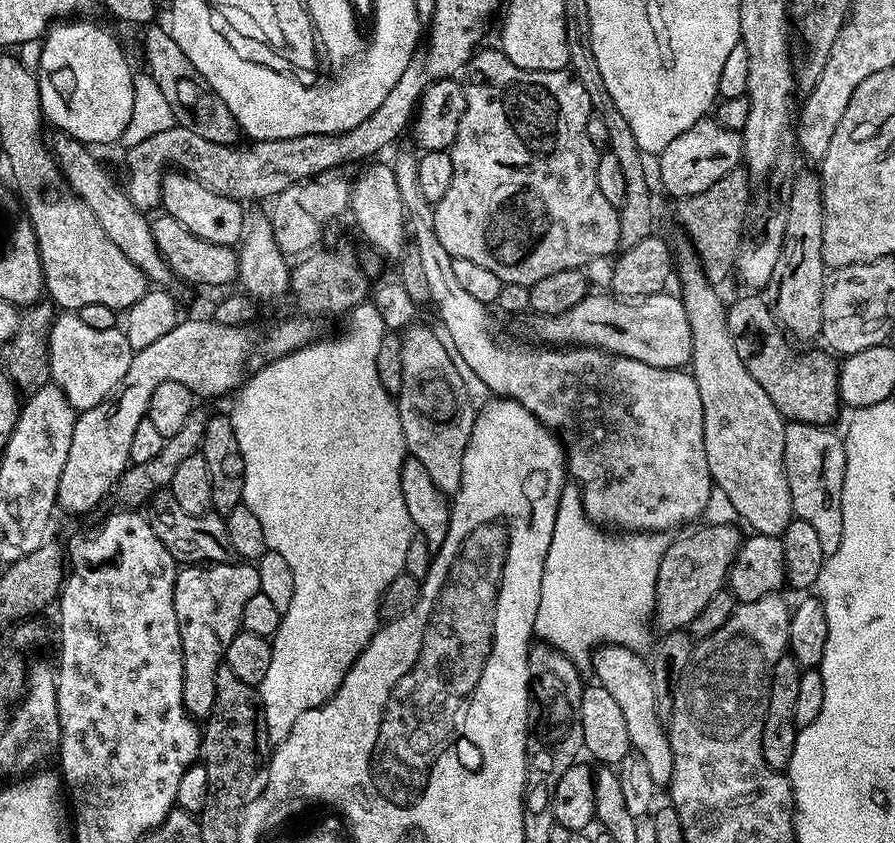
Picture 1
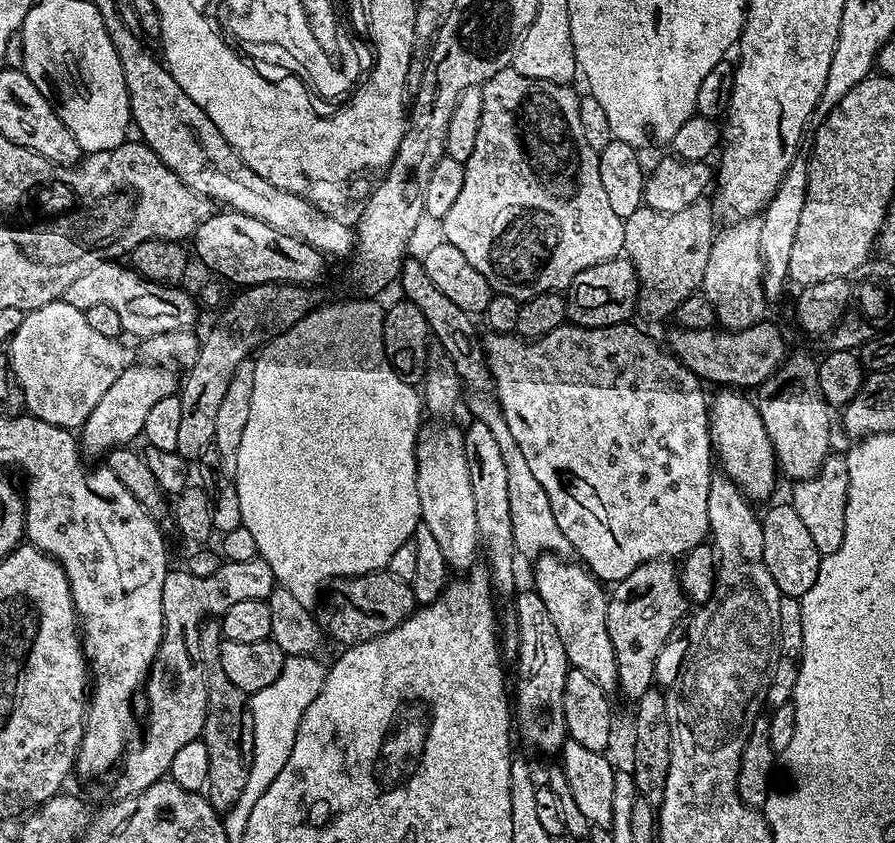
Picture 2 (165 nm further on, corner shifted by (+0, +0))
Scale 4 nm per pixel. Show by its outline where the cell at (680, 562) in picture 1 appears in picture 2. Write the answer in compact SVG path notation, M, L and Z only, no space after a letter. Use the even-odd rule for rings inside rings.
M668 558L651 560L638 566L638 570L634 570L634 574L615 581L613 588L616 589L611 589L608 597L606 630L610 634L610 642L614 646L614 658L618 666L616 682L619 695L629 696L629 701L634 702L638 698L642 698L642 694L646 694L648 688L653 687L658 652L662 650L662 646L665 645L674 626L685 619L690 608L690 601L685 596L683 588L680 587L680 573L677 565Z

